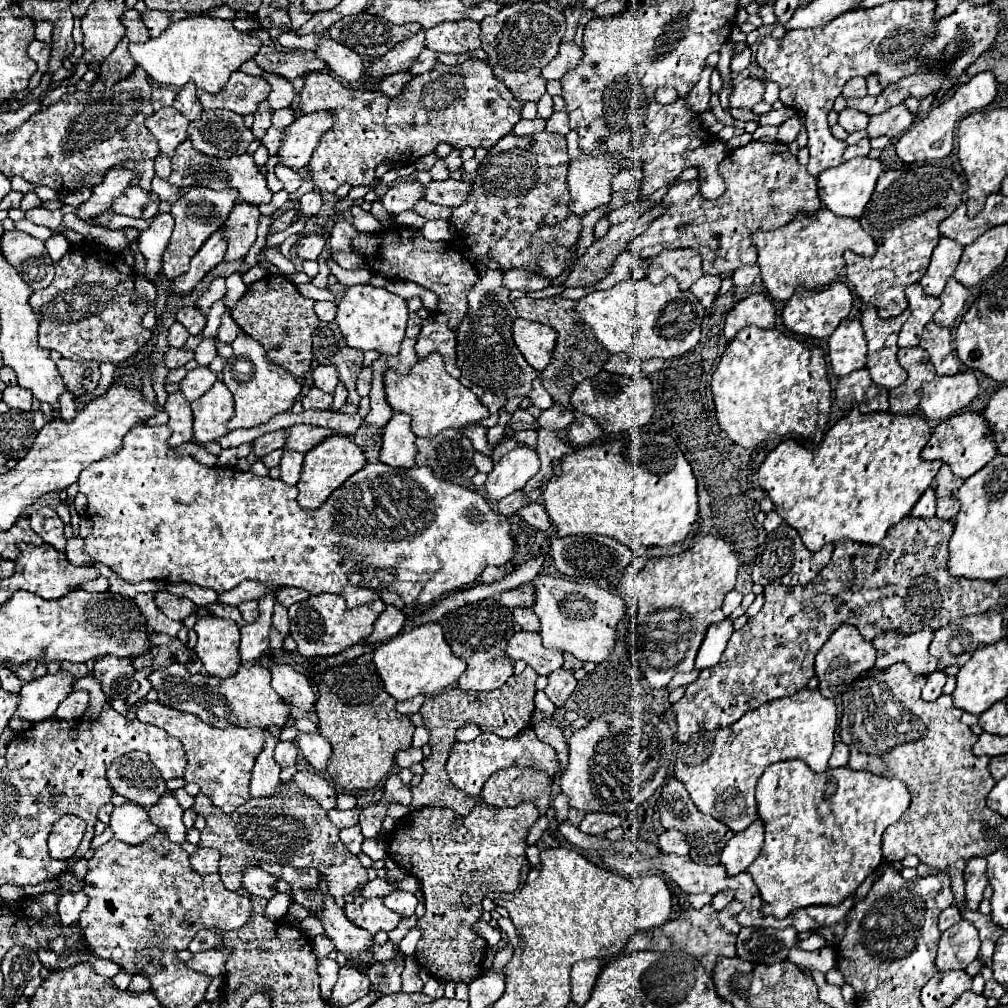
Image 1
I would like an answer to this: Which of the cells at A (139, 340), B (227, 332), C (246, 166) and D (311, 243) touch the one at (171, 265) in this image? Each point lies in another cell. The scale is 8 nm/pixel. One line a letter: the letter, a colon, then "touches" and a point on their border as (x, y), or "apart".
A: apart
B: apart
C: touches (217, 190)
D: apart

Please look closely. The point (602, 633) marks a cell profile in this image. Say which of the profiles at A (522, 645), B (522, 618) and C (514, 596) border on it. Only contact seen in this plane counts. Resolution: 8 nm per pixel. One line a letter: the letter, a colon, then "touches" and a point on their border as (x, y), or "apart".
A: touches (547, 646)
B: touches (536, 616)
C: touches (534, 594)

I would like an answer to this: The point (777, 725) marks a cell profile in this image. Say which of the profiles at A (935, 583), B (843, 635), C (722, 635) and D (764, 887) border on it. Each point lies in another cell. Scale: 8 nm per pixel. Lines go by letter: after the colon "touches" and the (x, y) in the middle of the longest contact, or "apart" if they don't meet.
A: touches (742, 715)
B: touches (825, 696)
C: apart
D: touches (780, 761)

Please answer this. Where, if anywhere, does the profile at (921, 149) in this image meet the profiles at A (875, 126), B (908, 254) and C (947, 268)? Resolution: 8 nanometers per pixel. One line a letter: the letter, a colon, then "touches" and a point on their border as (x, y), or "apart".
A: touches (908, 129)
B: touches (924, 163)
C: apart

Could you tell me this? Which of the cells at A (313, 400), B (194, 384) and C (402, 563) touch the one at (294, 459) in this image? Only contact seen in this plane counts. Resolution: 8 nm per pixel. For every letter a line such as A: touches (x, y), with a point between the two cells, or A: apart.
A: apart
B: apart
C: touches (286, 482)

